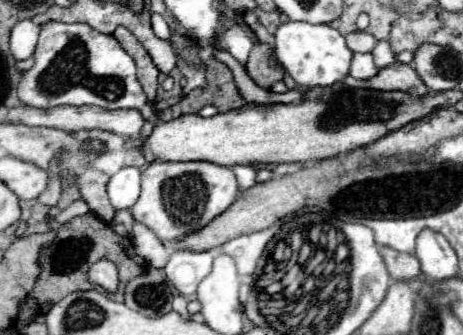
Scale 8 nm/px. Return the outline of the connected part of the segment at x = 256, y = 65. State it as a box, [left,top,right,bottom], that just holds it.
[246,44,284,88]

